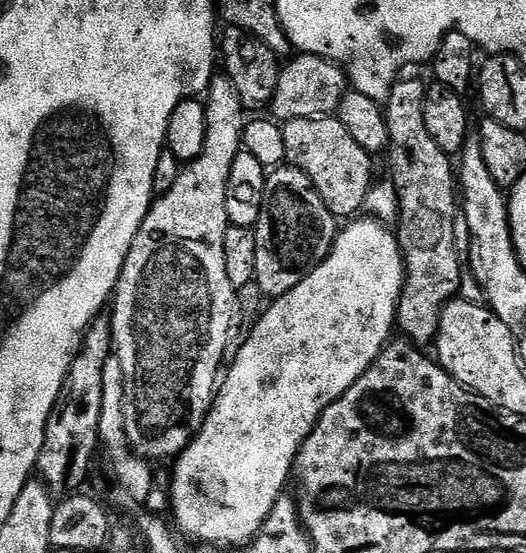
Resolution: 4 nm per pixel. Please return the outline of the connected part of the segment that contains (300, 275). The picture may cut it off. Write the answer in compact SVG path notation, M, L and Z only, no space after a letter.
M281 164L267 171L266 192L262 200L262 212L255 224L258 256L256 257L256 277L254 279L260 288L261 295L275 300L286 292L290 292L311 272L314 267L332 253L332 245L336 242L338 220L326 208L322 196L314 188L305 170L291 164Z

